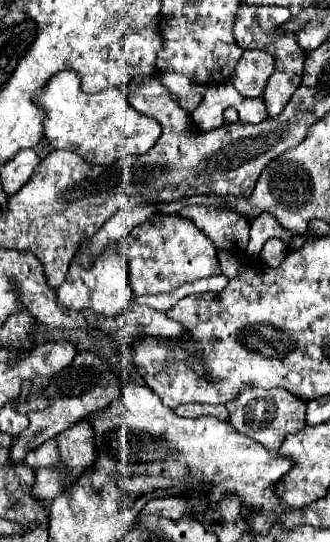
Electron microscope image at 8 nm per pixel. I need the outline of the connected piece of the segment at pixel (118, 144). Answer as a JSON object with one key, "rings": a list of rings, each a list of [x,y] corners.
{"rings":[[[72,70],[52,76],[38,94],[36,104],[48,114],[44,136],[52,148],[76,152],[88,164],[104,166],[124,156],[146,154],[160,138],[160,124],[154,118],[136,112],[130,102],[126,102],[126,92],[108,88],[98,94],[84,94],[80,90],[80,78]]]}

